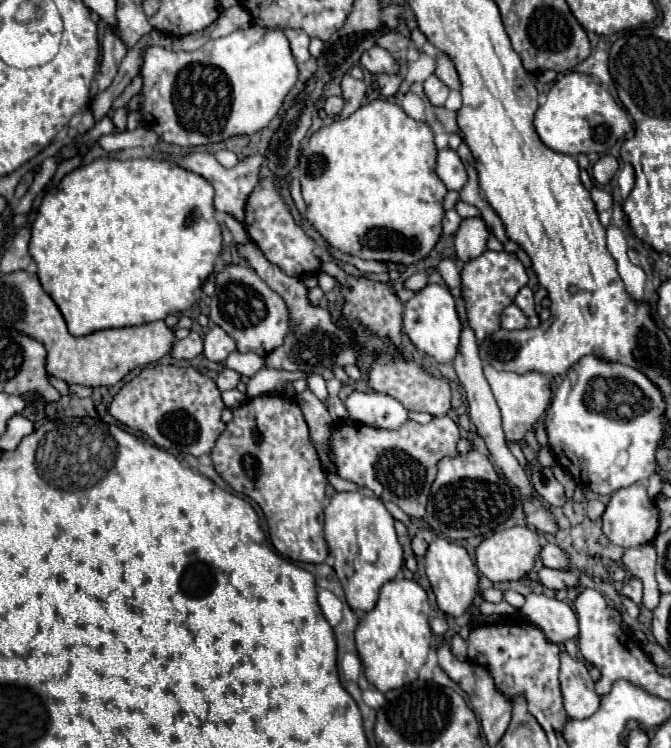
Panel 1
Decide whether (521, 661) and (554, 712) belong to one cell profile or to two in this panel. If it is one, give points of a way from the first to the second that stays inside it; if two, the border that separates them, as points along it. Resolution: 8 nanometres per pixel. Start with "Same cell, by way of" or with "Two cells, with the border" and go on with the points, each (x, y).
Same cell, by way of (554, 679), (555, 707)

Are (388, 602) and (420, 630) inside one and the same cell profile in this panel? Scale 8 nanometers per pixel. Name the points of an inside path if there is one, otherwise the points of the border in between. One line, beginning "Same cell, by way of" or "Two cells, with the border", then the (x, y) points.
Same cell, by way of (402, 612)

